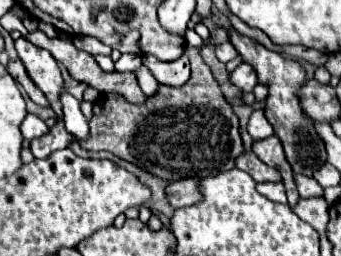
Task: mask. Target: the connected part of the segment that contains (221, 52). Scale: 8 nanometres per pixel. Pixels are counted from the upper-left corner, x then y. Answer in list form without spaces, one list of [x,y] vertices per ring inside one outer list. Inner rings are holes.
[[[222,43],[222,45],[216,47],[216,57],[218,57],[222,63],[228,63],[228,61],[236,59],[238,53],[236,53],[236,49],[234,49],[232,43]]]

